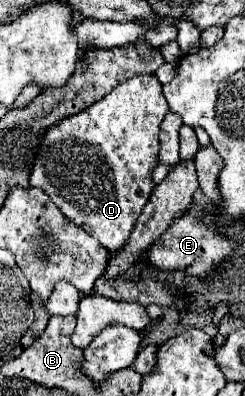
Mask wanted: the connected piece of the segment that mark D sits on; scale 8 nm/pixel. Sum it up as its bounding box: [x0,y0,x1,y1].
[30,74,168,252]

